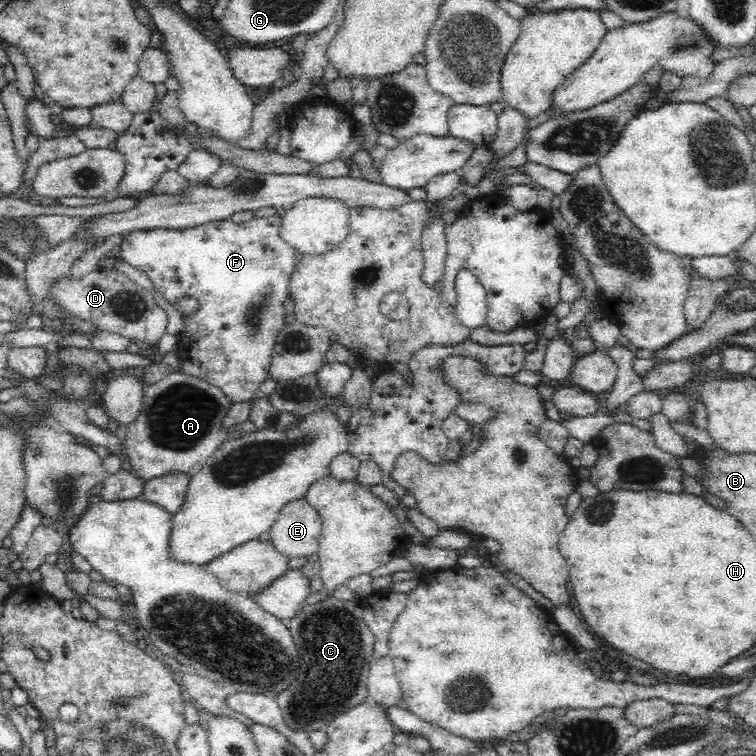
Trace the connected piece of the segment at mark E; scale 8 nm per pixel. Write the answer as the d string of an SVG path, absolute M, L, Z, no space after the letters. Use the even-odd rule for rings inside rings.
M305 498L286 503L270 527L270 543L288 558L305 558L316 554L322 530L320 515Z

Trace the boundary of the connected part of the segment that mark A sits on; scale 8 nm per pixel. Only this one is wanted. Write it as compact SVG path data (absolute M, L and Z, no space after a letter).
M176 372L168 374L153 386L146 385L141 414L129 425L123 442L133 474L148 480L175 472L186 473L189 477L197 473L216 452L216 448L230 439L227 430L223 428L223 419L227 416L230 405L225 394L216 386Z

